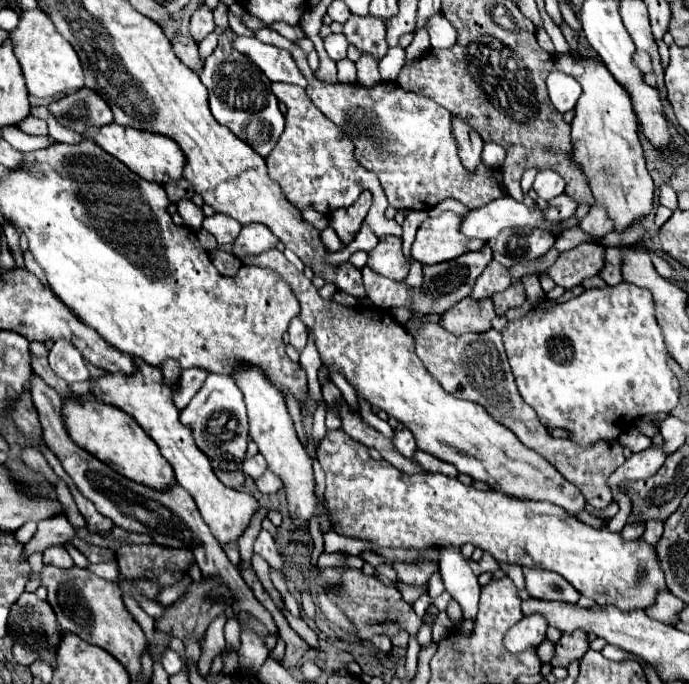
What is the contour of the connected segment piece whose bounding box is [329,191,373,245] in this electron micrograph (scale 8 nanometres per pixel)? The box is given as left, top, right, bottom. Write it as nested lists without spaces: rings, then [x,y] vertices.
[[[363,191],[361,197],[357,199],[357,203],[353,203],[353,207],[341,209],[341,211],[333,211],[329,215],[329,225],[335,229],[335,233],[339,235],[339,239],[347,245],[355,239],[357,231],[361,229],[361,223],[371,207],[373,195],[369,191]]]

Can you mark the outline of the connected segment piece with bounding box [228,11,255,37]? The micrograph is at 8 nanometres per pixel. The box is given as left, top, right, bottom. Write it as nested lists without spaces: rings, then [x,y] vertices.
[[[228,11],[228,22],[231,29],[237,34],[237,35],[244,35],[248,37],[254,37],[255,34],[252,30],[247,28],[243,22],[238,18],[235,17],[230,11]]]

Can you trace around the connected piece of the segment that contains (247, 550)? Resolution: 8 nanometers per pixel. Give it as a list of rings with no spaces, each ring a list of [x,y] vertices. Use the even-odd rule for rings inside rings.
[[[261,507],[253,515],[248,528],[237,542],[240,557],[243,561],[243,569],[241,569],[241,571],[243,571],[243,577],[247,579],[247,583],[249,583],[251,587],[257,587],[257,579],[253,579],[253,569],[251,567],[253,544],[262,529],[262,520],[267,517],[267,514],[268,510],[264,507]]]

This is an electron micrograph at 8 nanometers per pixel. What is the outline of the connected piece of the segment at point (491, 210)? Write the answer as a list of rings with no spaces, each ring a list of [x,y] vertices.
[[[503,195],[485,207],[469,211],[469,215],[463,217],[461,233],[467,237],[491,239],[499,231],[509,227],[533,227],[533,229],[549,231],[551,235],[559,235],[561,225],[563,221],[545,219],[543,211],[537,205],[531,209],[525,203],[515,201],[509,195]]]

